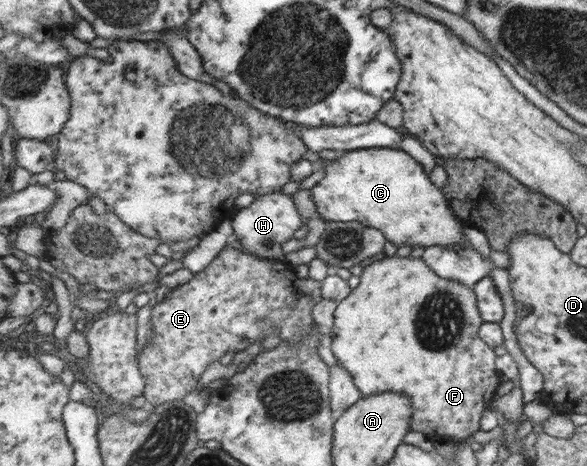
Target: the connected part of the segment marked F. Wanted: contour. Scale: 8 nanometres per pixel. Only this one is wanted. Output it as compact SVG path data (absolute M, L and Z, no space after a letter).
M384 256L362 267L358 285L337 302L328 348L338 366L348 372L362 398L372 394L406 394L406 398L412 398L411 430L459 441L480 428L482 410L489 408L498 386L494 352L478 336L482 324L472 287L436 276L420 257Z

